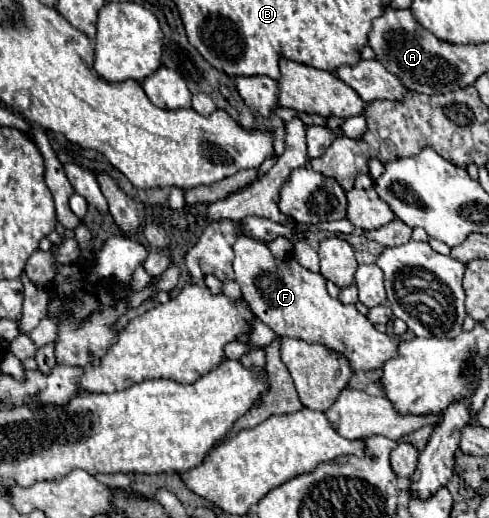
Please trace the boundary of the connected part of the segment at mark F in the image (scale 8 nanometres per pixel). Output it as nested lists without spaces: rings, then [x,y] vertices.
[[[239,236],[233,244],[235,280],[241,286],[243,298],[249,302],[253,314],[265,322],[277,336],[291,336],[305,342],[315,342],[339,350],[351,362],[355,372],[379,370],[385,360],[395,356],[395,344],[387,334],[381,334],[373,324],[357,312],[355,306],[341,304],[331,298],[325,288],[325,278],[303,268],[295,258],[275,258],[267,244]]]

